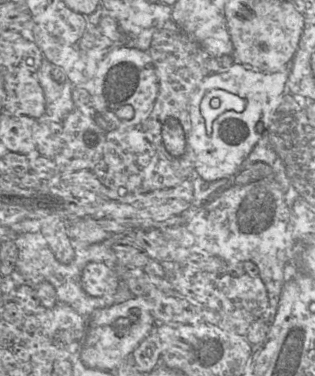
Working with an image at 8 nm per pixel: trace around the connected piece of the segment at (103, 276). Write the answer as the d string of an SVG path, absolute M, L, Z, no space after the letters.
M90 262L82 270L80 283L87 294L102 297L116 292L120 278L115 270L105 263Z

